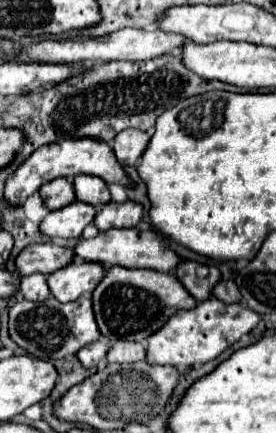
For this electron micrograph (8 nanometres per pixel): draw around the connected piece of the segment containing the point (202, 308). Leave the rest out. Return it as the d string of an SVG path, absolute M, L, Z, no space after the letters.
M210 298L208 302L200 302L192 310L180 310L176 316L170 318L168 326L164 330L158 330L148 338L148 354L146 360L152 364L170 364L170 366L192 366L196 362L210 362L216 356L220 356L226 348L236 344L244 334L248 334L260 320L260 314L256 314L250 308L244 308L240 304L224 304L216 298Z

